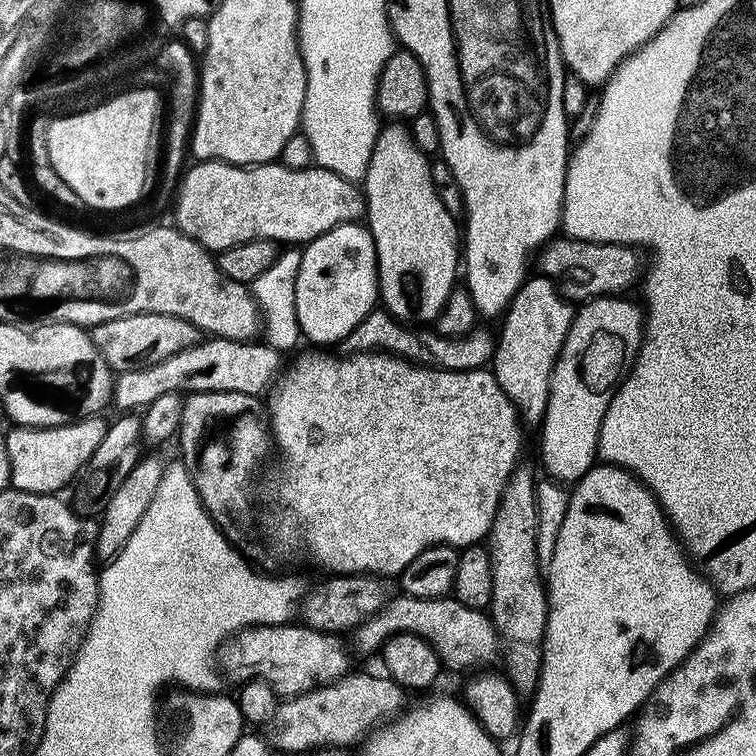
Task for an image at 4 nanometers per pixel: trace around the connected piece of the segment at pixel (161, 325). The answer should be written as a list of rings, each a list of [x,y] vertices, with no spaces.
[[[139,312],[95,325],[91,329],[90,339],[96,353],[106,361],[113,373],[119,374],[145,368],[160,362],[162,358],[168,358],[170,354],[186,350],[202,340],[202,333],[189,320],[170,314]]]

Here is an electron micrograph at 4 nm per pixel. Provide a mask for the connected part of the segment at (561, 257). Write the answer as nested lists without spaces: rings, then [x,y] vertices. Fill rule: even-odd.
[[[553,238],[544,245],[539,253],[539,271],[557,282],[562,282],[564,295],[573,302],[587,302],[597,296],[627,293],[627,288],[639,276],[641,279],[645,271],[645,257],[643,260],[639,256],[641,253],[631,244],[595,244],[589,240],[560,239]]]

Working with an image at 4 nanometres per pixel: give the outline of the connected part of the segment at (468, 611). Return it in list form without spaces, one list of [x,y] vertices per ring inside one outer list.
[[[396,594],[380,612],[375,612],[369,620],[363,620],[354,629],[356,648],[362,655],[379,653],[384,644],[394,634],[413,632],[418,634],[435,650],[441,665],[452,672],[468,672],[483,669],[496,656],[498,637],[496,626],[481,609],[471,608],[455,598],[427,600]]]

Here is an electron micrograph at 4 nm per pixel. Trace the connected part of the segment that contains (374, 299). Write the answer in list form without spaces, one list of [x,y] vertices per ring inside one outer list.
[[[363,223],[337,224],[317,240],[307,241],[296,283],[296,317],[301,337],[309,336],[316,346],[339,345],[377,307],[379,291],[376,243]]]

